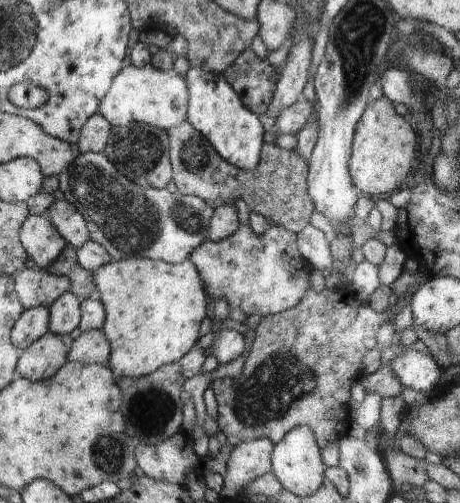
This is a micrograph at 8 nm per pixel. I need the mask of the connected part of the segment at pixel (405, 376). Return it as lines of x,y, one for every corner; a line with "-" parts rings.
405,347
389,362
403,388
430,393
443,373
431,355

